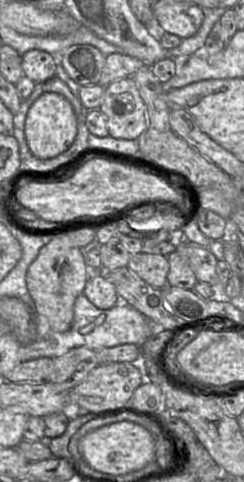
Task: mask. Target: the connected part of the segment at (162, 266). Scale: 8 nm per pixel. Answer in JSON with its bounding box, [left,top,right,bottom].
[127,252,169,288]

